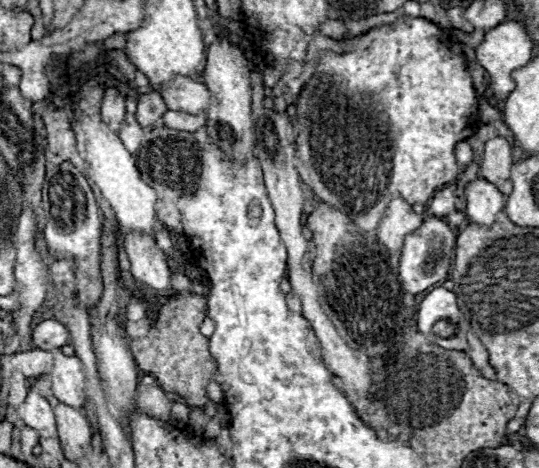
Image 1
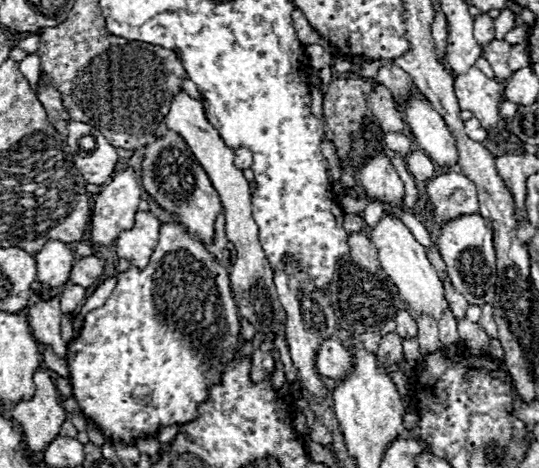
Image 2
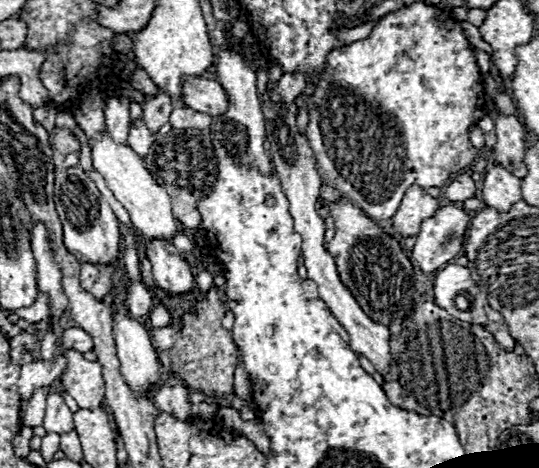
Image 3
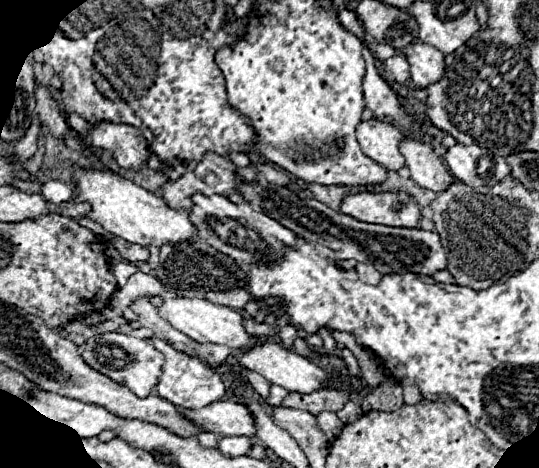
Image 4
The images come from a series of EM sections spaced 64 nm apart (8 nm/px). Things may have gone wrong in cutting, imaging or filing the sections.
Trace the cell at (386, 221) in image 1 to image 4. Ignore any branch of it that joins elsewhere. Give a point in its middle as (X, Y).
(380, 139)

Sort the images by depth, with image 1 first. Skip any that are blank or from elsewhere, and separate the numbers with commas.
1, 3, 2, 4

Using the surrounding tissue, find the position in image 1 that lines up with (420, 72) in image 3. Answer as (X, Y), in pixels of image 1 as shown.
(415, 89)

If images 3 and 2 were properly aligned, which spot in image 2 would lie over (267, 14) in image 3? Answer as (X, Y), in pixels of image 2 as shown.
(279, 448)

